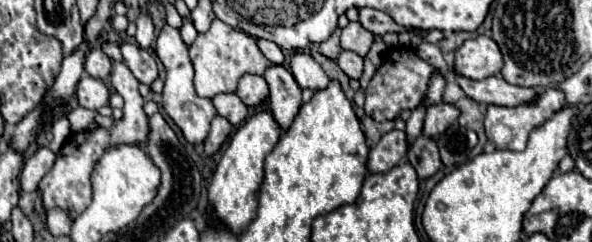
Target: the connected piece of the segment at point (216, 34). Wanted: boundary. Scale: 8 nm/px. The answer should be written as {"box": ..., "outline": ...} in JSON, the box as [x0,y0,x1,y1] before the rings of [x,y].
{"box":[189,19,273,97],"outline":[[[219,19],[211,23],[211,29],[207,33],[197,35],[189,49],[193,67],[195,67],[195,89],[201,97],[213,97],[217,93],[229,93],[237,89],[237,81],[245,73],[257,73],[263,75],[265,67],[273,65],[255,45],[255,39],[251,35],[245,35],[241,29],[233,29]]]}

